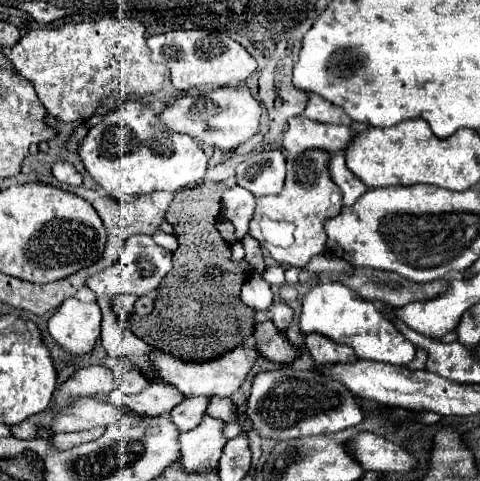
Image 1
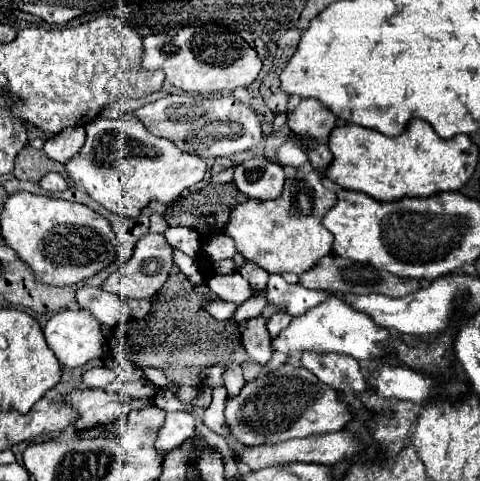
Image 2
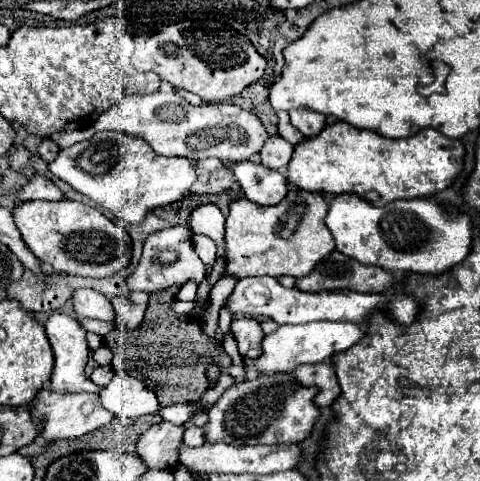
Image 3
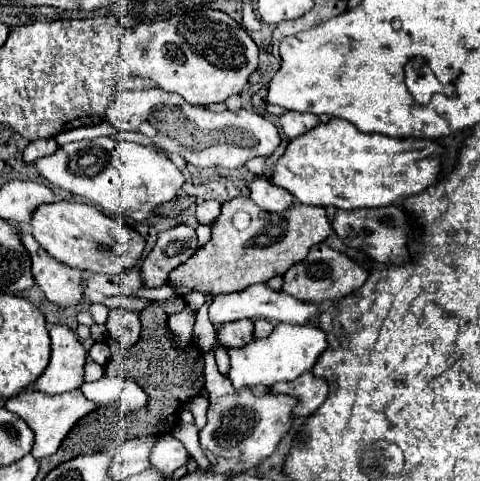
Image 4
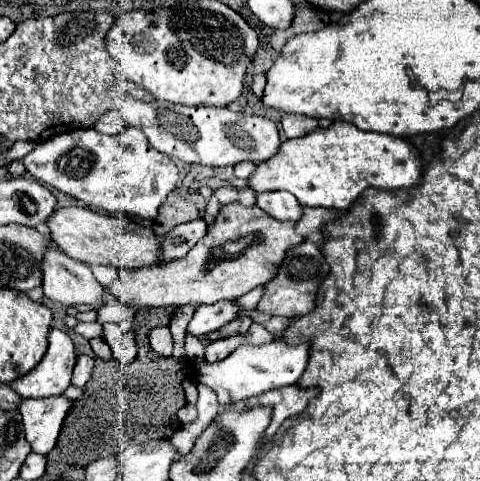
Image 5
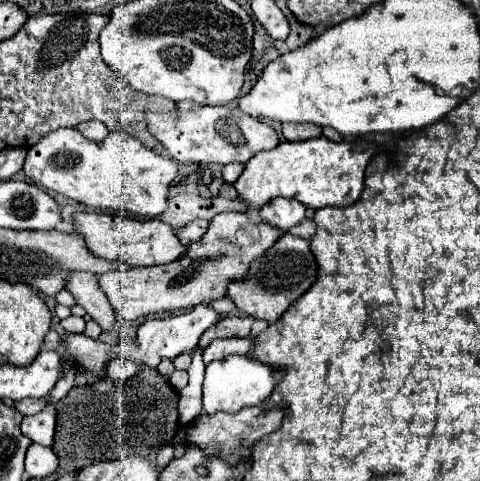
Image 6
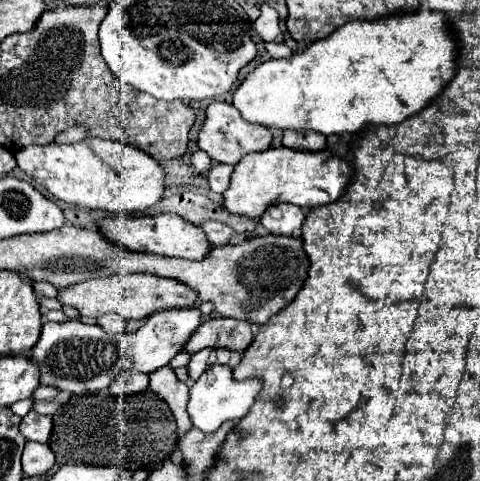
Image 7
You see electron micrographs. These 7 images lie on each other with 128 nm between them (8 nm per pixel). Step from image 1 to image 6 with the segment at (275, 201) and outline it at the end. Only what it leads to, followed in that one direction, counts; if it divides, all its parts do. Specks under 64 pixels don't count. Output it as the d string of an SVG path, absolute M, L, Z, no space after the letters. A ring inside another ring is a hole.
M224 212L210 220L202 240L188 244L182 258L148 268L128 268L124 272L106 272L100 276L100 288L108 296L116 314L124 320L136 320L148 314L192 310L198 304L210 304L228 294L228 284L248 278L254 260L270 250L282 232L260 220L252 222L246 212Z

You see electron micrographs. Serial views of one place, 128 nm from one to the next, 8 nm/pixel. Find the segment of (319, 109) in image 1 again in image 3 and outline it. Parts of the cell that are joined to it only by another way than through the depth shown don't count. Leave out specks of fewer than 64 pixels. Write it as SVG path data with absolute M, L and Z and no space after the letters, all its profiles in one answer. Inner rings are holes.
M296 108L290 112L290 122L294 128L298 128L304 136L318 136L326 128L326 116L320 112L314 112L310 108Z

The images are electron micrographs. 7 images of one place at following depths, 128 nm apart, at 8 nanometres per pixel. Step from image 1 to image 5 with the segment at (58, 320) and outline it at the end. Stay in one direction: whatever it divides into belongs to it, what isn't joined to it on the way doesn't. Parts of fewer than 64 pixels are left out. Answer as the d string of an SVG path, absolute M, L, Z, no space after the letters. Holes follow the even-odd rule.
M50 330L48 342L42 362L32 372L10 384L22 398L58 396L72 384L72 370L78 356L68 332Z

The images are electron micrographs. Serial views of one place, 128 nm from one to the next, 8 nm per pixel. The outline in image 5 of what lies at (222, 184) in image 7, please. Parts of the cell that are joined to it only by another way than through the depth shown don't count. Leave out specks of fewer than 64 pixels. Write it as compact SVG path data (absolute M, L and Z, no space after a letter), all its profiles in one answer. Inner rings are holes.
M240 162L240 164L236 164L234 166L234 176L236 178L250 178L252 174L256 172L256 164L254 162Z

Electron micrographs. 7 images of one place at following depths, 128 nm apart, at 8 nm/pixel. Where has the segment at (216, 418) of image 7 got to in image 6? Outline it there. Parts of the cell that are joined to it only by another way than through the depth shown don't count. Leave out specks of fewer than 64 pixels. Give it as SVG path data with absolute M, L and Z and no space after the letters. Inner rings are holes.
M232 354L222 360L214 360L206 366L204 372L204 412L238 412L242 406L260 404L272 394L280 380L284 380L282 368L274 368L270 364L254 360L252 356Z

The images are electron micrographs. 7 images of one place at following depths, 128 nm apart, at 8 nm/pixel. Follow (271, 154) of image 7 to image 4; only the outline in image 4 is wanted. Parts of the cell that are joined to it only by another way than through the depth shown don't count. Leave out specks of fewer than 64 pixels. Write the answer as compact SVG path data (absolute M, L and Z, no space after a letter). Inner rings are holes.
M332 118L300 134L278 158L272 182L286 188L298 202L342 210L402 204L408 196L436 184L442 172L444 146L428 138L390 138L364 134L348 120Z

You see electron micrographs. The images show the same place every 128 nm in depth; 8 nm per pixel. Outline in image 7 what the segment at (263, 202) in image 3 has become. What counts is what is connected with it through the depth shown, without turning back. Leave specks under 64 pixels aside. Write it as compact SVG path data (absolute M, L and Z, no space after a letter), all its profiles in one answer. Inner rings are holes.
M276 204L264 212L260 224L272 234L290 236L294 230L300 230L304 224L304 212L294 204Z

